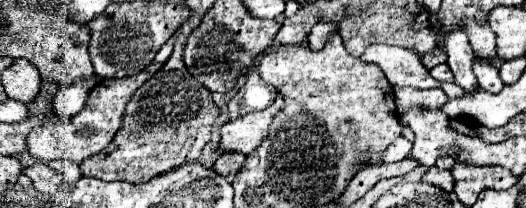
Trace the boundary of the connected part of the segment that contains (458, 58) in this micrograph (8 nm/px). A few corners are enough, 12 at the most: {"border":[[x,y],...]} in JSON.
{"border":[[462,30],[446,34],[448,66],[466,94],[478,90],[474,52]]}

